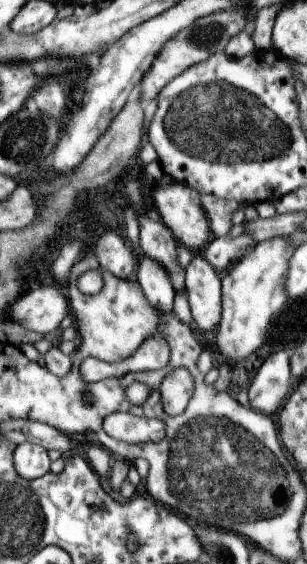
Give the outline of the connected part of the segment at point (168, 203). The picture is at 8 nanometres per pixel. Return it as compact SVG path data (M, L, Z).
M155 181L152 198L153 207L161 217L160 221L171 230L178 245L183 245L193 253L209 244L211 237L209 237L208 219L203 211L198 191L179 182L160 184L159 181Z

